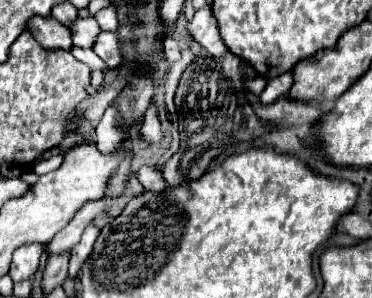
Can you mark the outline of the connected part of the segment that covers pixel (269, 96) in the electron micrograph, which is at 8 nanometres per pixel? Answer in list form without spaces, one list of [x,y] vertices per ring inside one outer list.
[[[286,72],[282,74],[282,76],[278,76],[278,78],[272,78],[270,82],[268,82],[268,86],[264,88],[264,92],[260,94],[260,102],[262,104],[272,104],[272,102],[276,102],[280,96],[284,96],[288,92],[288,88],[290,88],[290,72]]]

